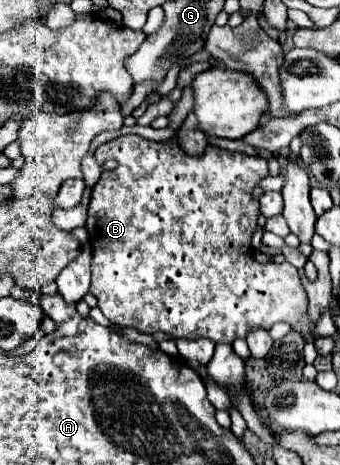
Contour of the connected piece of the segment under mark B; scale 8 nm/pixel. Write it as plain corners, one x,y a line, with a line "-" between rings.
126,134
118,136
102,146
96,148
96,158
116,158
118,166
114,170
102,170
100,180
92,188
92,198
88,204
88,218
86,218
86,230
88,238
92,244
92,284
90,292
98,300
98,308
106,318
110,318
114,324
126,326
126,328
136,328
138,332
154,334
154,332
164,332
172,338
186,338
186,340
198,340
198,338
210,338
212,342
226,342
232,344
236,338
246,338
250,330
254,328
264,328
270,330
276,322
288,322
296,324
300,318
306,316
308,310
308,296
306,290
300,282
298,270
290,266
288,262
284,264
260,264
254,260
254,252
250,246
252,234
256,232
258,226
258,200
254,200
252,190
256,184
268,176
268,162
258,158
258,156
248,156
242,152
230,152
222,150
218,146
208,144
204,154
200,156
188,156
178,140
162,140
162,142
152,142
148,138
136,136
136,134

